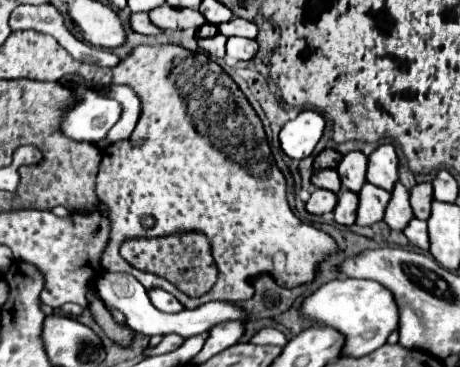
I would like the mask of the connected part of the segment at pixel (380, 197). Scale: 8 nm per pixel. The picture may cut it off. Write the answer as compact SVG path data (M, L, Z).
M366 183L364 189L358 193L358 197L360 197L358 219L356 219L358 225L370 227L370 225L384 219L384 209L386 209L386 205L390 201L388 191L380 189L380 187L374 187L372 183Z

